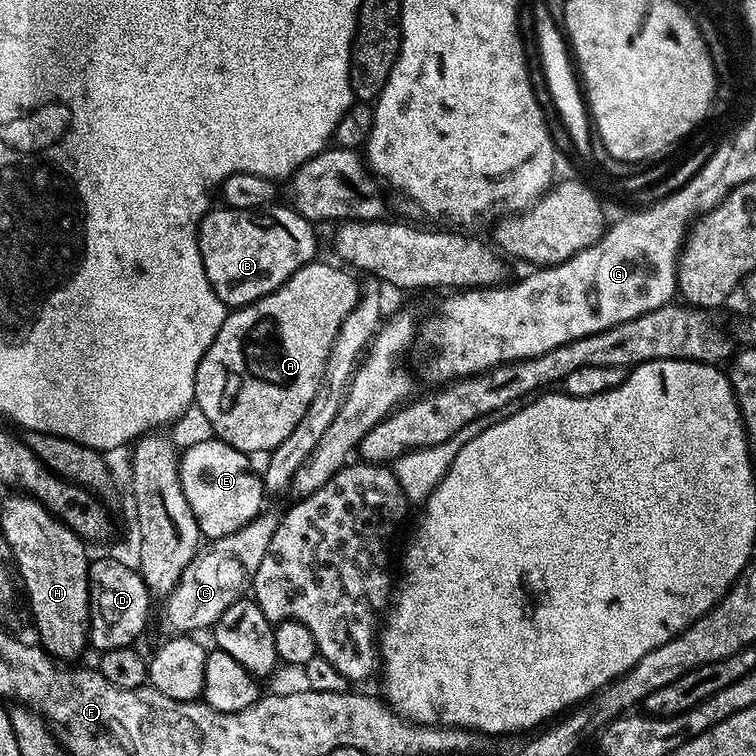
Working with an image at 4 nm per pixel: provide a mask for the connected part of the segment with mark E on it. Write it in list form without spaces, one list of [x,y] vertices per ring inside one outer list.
[[[211,439],[190,445],[178,456],[182,494],[186,494],[186,502],[190,502],[201,537],[208,542],[245,528],[260,515],[266,498],[261,473],[252,469],[249,453],[230,446],[225,440]]]

